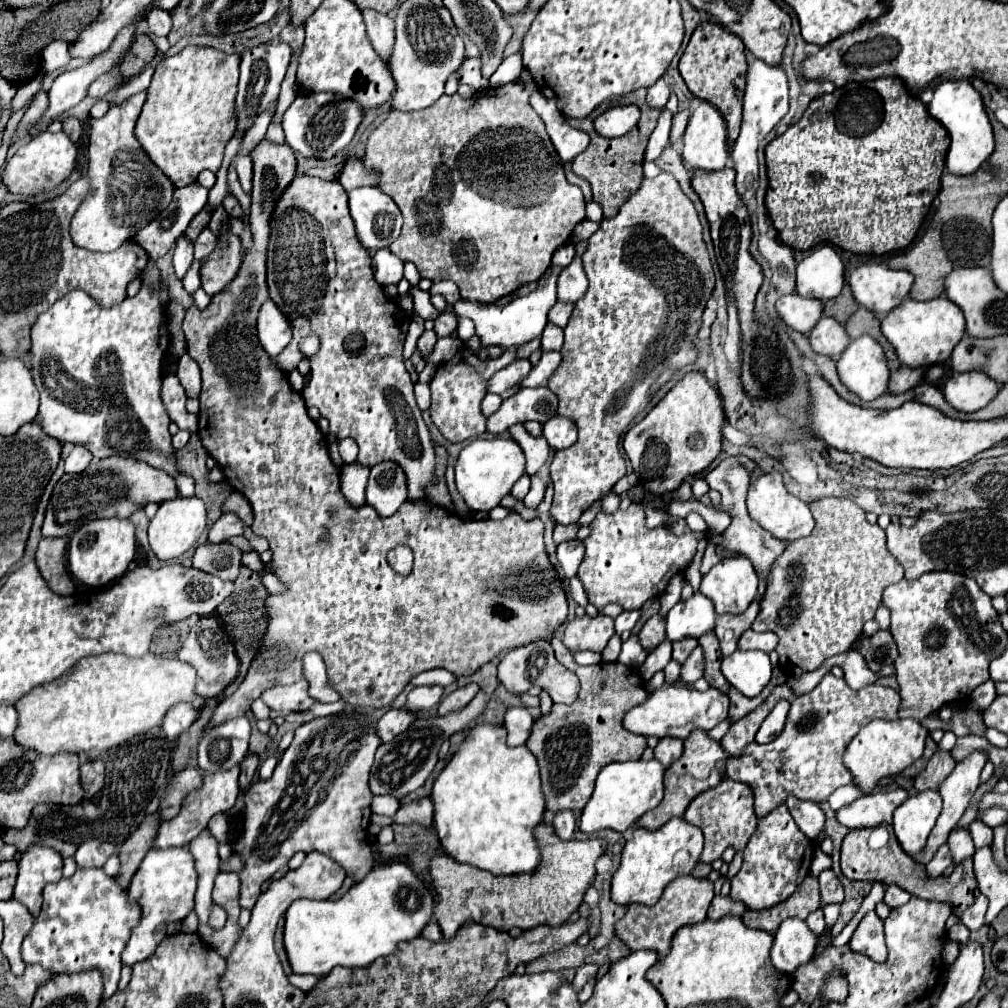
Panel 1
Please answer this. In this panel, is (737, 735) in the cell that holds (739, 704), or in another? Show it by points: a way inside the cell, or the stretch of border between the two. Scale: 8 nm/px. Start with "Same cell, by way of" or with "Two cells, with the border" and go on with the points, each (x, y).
Two cells, with the border (732, 724), (739, 721), (739, 719), (743, 719), (751, 711), (754, 711), (772, 692), (777, 690)

